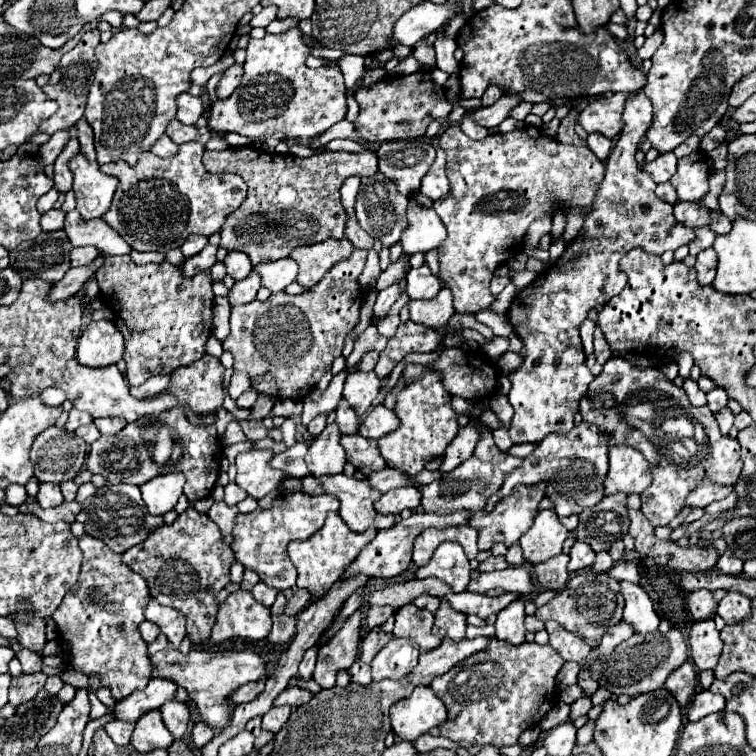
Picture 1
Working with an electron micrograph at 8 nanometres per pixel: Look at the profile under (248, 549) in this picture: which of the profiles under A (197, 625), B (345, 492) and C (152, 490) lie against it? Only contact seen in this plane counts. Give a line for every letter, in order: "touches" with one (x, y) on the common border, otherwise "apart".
A: touches (233, 551)
B: touches (336, 498)
C: apart

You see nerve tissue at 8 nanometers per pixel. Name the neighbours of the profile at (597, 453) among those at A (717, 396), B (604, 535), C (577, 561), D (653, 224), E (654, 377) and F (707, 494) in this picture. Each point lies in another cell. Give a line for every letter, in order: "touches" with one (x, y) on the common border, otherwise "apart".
A: apart
B: touches (593, 506)
C: apart
D: touches (556, 432)
E: touches (599, 428)
F: apart

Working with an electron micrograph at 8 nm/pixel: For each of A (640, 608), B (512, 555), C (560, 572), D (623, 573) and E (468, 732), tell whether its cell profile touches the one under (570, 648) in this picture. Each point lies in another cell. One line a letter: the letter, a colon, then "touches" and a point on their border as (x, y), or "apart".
A: apart
B: apart
C: apart
D: apart
E: touches (557, 652)

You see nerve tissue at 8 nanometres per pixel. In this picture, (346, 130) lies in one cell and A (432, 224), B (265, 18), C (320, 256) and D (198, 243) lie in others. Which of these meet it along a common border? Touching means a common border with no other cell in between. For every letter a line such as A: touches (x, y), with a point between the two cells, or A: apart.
A: apart
B: apart
C: apart
D: apart

